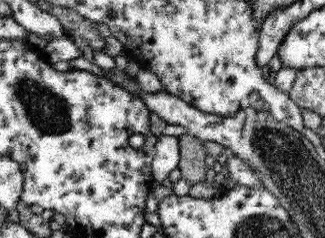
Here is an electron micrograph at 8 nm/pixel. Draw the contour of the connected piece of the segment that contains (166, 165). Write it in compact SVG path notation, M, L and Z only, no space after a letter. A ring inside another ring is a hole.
M159 135L155 144L155 156L152 161L153 190L162 184L169 176L171 170L175 170L180 162L180 143L177 137Z

